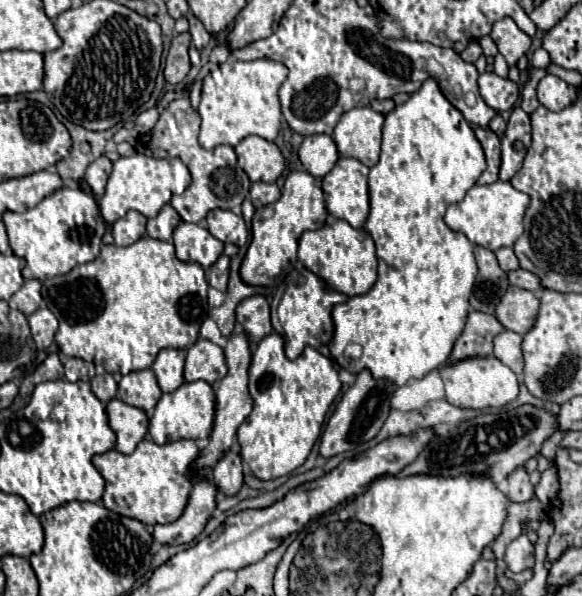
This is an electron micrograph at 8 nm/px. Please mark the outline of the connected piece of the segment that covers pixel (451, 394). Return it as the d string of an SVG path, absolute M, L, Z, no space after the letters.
M473 357L473 361L459 361L457 365L445 365L441 369L441 377L445 383L447 401L461 409L487 409L487 407L501 409L519 397L517 375L495 357L487 359Z

